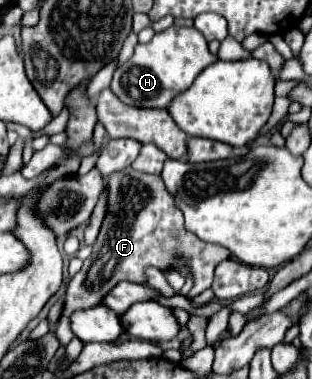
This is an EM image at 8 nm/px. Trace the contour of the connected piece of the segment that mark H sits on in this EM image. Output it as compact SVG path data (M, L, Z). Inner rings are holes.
M176 28L154 34L146 44L138 44L134 56L120 68L116 68L110 90L130 106L138 108L168 108L170 102L190 88L192 80L210 64L218 60L218 54L208 50L208 42L196 28Z

